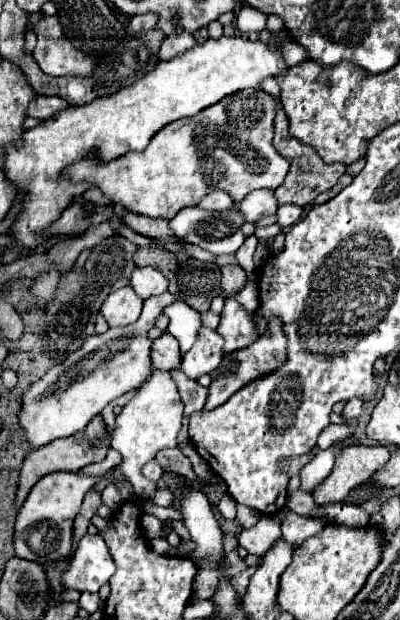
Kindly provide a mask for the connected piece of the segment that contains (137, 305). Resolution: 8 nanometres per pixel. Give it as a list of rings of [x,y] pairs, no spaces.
[[[131,286],[119,288],[107,296],[101,306],[101,314],[109,322],[109,326],[127,326],[133,324],[143,308],[143,298]]]

